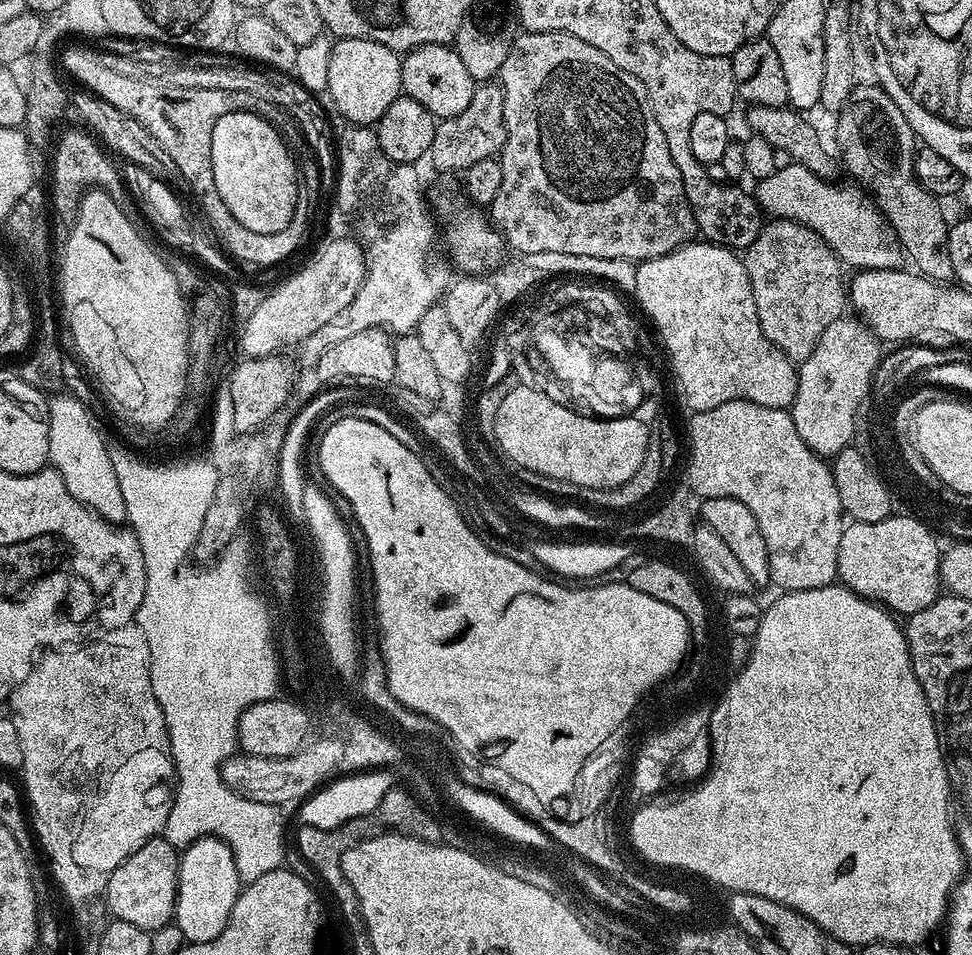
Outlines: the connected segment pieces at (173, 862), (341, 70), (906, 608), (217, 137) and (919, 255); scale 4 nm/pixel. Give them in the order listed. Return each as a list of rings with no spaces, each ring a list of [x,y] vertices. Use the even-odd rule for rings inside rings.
[[[153,838],[144,843],[114,874],[110,874],[106,901],[111,915],[122,922],[130,922],[130,926],[138,926],[143,932],[149,934],[156,932],[162,926],[173,923],[176,914],[176,883],[178,882],[178,852],[167,840],[163,838]]]
[[[362,38],[337,39],[332,45],[330,54],[330,82],[328,83],[327,99],[332,99],[332,104],[348,119],[347,123],[352,126],[372,126],[377,120],[386,114],[386,106],[401,96],[400,69],[401,57],[394,50],[390,50],[385,44],[379,44],[373,40]]]
[[[893,514],[882,522],[852,522],[842,534],[842,542],[838,542],[839,583],[856,592],[866,600],[871,600],[893,613],[911,614],[918,610],[926,610],[941,595],[940,558],[942,547],[936,541],[937,533],[923,520],[915,520],[903,514]]]
[[[231,112],[218,118],[218,126],[214,126],[212,161],[218,194],[222,194],[222,202],[238,222],[254,234],[282,230],[298,207],[298,164],[292,161],[287,147],[284,137],[271,124],[249,112]]]
[[[860,82],[835,120],[840,156],[844,159],[849,174],[853,176],[849,177],[871,197],[888,221],[903,255],[912,259],[911,267],[919,275],[928,276],[932,280],[942,276],[946,282],[951,281],[953,278],[948,275],[950,224],[949,221],[944,221],[941,201],[931,196],[914,174],[918,141],[902,110],[898,110],[890,94],[886,94],[883,88],[872,82]]]

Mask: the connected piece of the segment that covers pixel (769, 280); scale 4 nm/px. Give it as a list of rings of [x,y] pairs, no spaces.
[[[775,218],[769,219],[764,227],[760,229],[760,233],[754,242],[743,253],[744,269],[750,278],[750,290],[754,294],[754,306],[758,310],[758,322],[762,334],[766,334],[766,338],[770,342],[774,342],[774,346],[778,346],[778,350],[782,350],[782,354],[786,354],[789,360],[799,362],[810,358],[810,354],[814,354],[814,346],[818,346],[818,338],[822,338],[822,334],[826,330],[826,326],[830,326],[830,322],[834,322],[839,316],[845,315],[846,312],[846,276],[842,271],[840,259],[834,254],[834,250],[830,250],[830,246],[817,232],[810,230],[806,226],[802,226],[797,220],[778,220]]]

